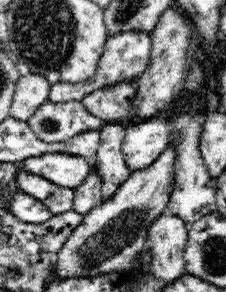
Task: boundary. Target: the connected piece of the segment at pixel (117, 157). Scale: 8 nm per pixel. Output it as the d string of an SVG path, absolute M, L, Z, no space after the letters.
M110 123L100 131L100 146L95 154L95 172L101 178L102 196L111 197L131 173L121 146L126 127L123 123Z

